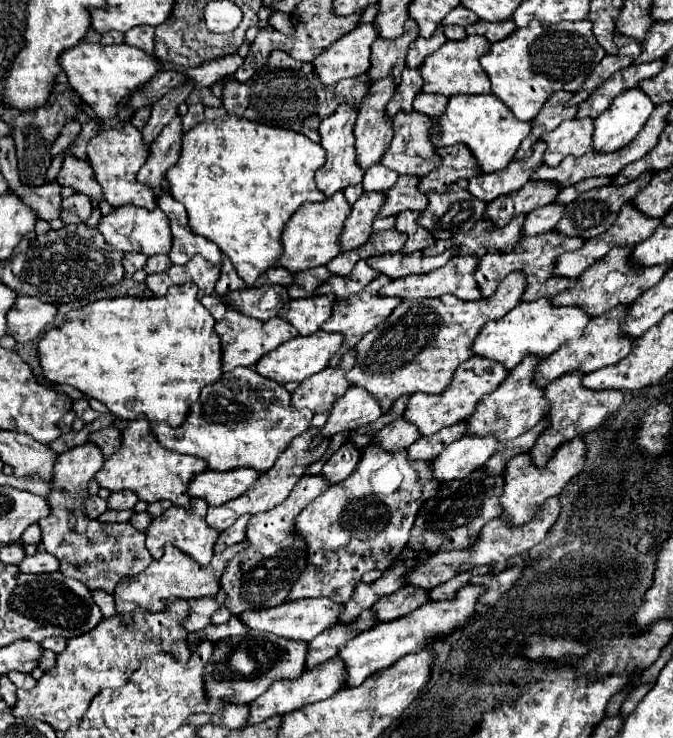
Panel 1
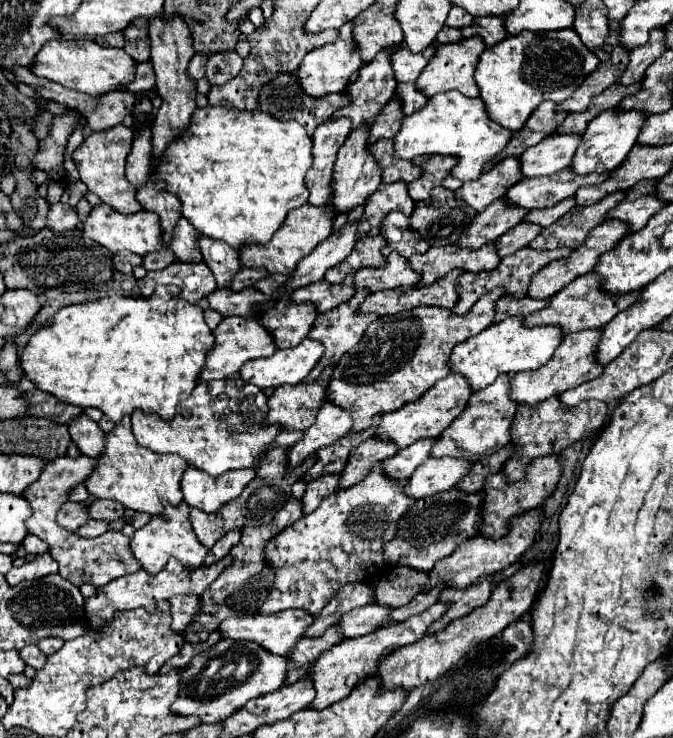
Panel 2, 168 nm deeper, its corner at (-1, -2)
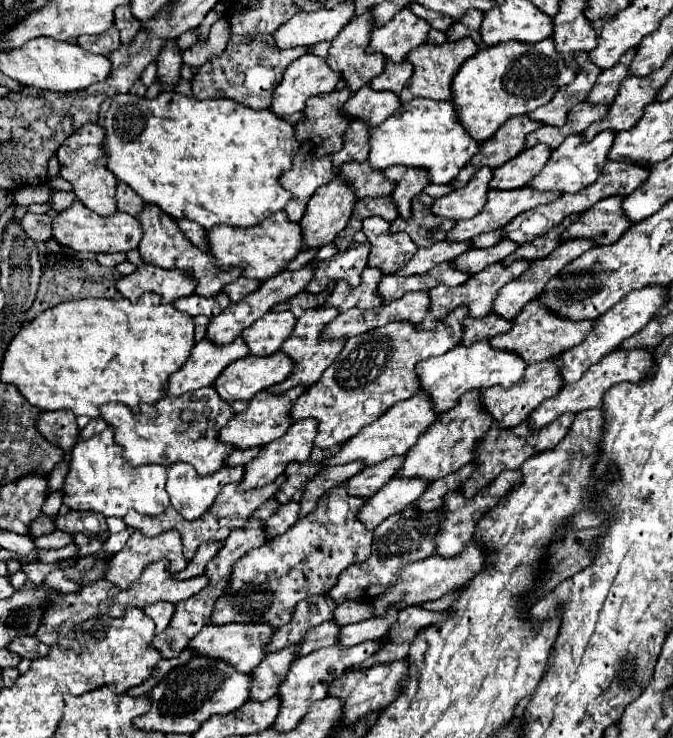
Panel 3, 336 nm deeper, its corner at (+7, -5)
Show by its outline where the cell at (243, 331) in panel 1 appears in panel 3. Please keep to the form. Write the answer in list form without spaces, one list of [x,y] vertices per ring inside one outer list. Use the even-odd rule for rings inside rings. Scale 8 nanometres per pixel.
[[[239,336],[239,340],[225,344],[213,344],[209,338],[195,344],[191,356],[183,364],[179,372],[169,376],[169,390],[171,396],[181,396],[185,392],[193,392],[203,386],[211,386],[217,380],[219,372],[225,370],[231,362],[249,356],[249,346]]]

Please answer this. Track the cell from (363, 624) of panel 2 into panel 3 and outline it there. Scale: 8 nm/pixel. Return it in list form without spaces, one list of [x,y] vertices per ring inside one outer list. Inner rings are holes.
[[[327,620],[325,624],[319,624],[317,628],[311,628],[305,638],[301,640],[301,652],[299,656],[305,656],[305,654],[311,654],[319,648],[325,648],[325,646],[333,646],[339,642],[339,630],[341,626],[333,620]]]

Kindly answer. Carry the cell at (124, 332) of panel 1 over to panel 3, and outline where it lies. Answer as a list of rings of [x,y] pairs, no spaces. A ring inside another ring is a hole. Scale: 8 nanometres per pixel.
[[[147,292],[143,294],[135,304],[129,302],[127,298],[85,298],[85,300],[71,300],[71,302],[63,302],[57,304],[49,310],[45,310],[43,314],[39,314],[33,322],[25,324],[15,340],[9,344],[9,348],[5,350],[5,358],[3,358],[3,368],[1,368],[1,380],[3,382],[11,382],[19,388],[19,392],[25,396],[25,400],[41,410],[71,410],[73,414],[85,414],[89,418],[99,418],[99,406],[101,404],[109,404],[109,402],[121,402],[125,406],[129,406],[133,412],[139,412],[139,404],[155,404],[157,400],[161,400],[167,394],[167,384],[169,384],[169,376],[173,372],[177,372],[185,360],[189,358],[189,352],[195,346],[195,338],[193,338],[193,318],[189,314],[179,312],[177,308],[173,308],[173,304],[163,304],[161,296]]]

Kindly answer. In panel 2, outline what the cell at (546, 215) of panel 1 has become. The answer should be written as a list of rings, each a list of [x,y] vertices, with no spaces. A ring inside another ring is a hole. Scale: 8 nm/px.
[[[519,223],[517,227],[509,229],[503,237],[499,237],[495,241],[497,255],[505,257],[505,255],[515,253],[521,247],[527,247],[537,237],[537,233],[541,233],[539,225],[535,225],[535,223]]]

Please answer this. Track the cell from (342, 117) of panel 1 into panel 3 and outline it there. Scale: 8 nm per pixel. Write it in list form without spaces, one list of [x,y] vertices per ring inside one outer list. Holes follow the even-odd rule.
[[[301,144],[293,158],[293,168],[281,176],[283,188],[289,190],[295,198],[285,206],[289,220],[299,222],[315,190],[333,178],[335,170],[331,156],[313,156],[313,144]]]

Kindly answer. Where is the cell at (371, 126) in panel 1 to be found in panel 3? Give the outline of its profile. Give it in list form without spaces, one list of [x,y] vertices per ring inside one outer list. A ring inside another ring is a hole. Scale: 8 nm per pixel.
[[[337,176],[317,188],[307,204],[305,216],[299,220],[305,248],[319,248],[333,242],[353,214],[353,204],[357,204],[357,196],[353,196]]]

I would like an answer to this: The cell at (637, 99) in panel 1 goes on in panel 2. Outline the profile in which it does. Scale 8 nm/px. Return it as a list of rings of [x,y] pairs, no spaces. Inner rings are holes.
[[[613,109],[613,113],[599,113],[587,125],[569,169],[577,175],[613,171],[617,165],[621,165],[621,161],[627,157],[629,149],[635,145],[635,139],[637,139],[637,133],[641,131],[643,121],[645,121],[645,115],[637,113],[637,111],[617,111],[617,109]]]

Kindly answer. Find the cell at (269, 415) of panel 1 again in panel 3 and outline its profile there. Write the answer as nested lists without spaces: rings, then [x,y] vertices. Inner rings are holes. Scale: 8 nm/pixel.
[[[205,386],[181,396],[163,396],[155,406],[141,404],[141,412],[133,414],[125,404],[103,404],[101,418],[115,428],[115,442],[121,444],[123,458],[133,464],[161,464],[171,466],[175,462],[191,464],[201,476],[209,476],[223,468],[227,456],[233,452],[231,444],[221,444],[217,432],[235,416],[235,410],[227,400],[217,396],[213,386]]]

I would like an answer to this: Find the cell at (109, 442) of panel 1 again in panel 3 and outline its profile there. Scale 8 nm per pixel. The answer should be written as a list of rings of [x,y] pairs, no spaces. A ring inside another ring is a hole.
[[[69,410],[43,412],[39,418],[39,432],[51,442],[61,446],[67,454],[73,452],[73,446],[79,440],[79,426],[75,414]]]

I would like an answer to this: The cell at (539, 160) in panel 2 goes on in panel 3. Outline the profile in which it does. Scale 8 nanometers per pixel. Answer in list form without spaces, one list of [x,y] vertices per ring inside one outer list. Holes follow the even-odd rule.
[[[537,144],[533,148],[523,150],[517,158],[513,158],[505,166],[493,170],[493,180],[489,182],[489,188],[515,190],[515,188],[527,186],[529,180],[533,180],[533,176],[539,176],[541,168],[547,164],[551,152],[553,150],[547,144]]]

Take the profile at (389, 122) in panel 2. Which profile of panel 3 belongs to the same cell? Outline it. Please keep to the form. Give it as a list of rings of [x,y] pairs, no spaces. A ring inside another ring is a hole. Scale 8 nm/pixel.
[[[355,120],[345,134],[345,146],[341,152],[333,154],[333,166],[341,168],[341,164],[351,160],[365,160],[369,154],[369,126],[363,120]]]

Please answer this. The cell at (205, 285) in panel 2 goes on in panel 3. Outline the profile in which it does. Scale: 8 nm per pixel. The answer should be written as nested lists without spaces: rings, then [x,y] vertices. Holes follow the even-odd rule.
[[[153,264],[145,268],[137,268],[133,274],[123,276],[117,282],[117,290],[135,302],[143,292],[155,292],[163,296],[165,304],[173,304],[173,300],[195,294],[195,278],[185,270],[165,270]]]

